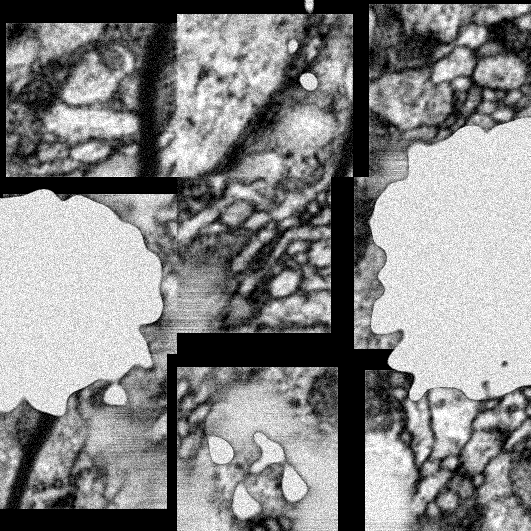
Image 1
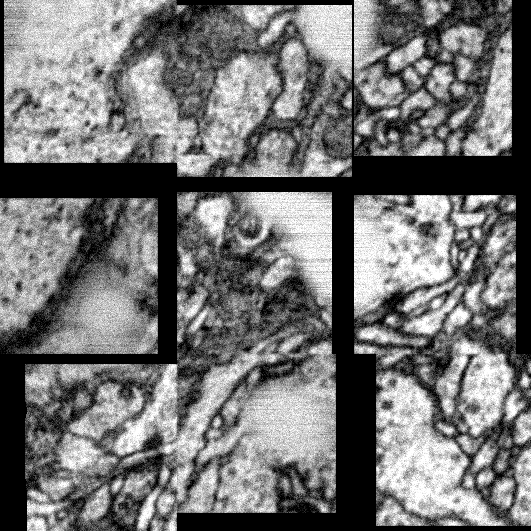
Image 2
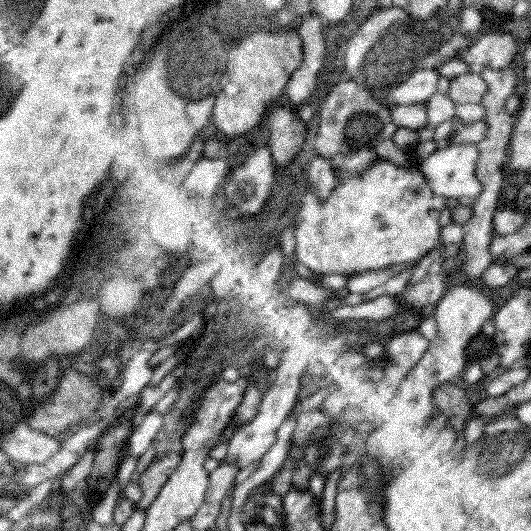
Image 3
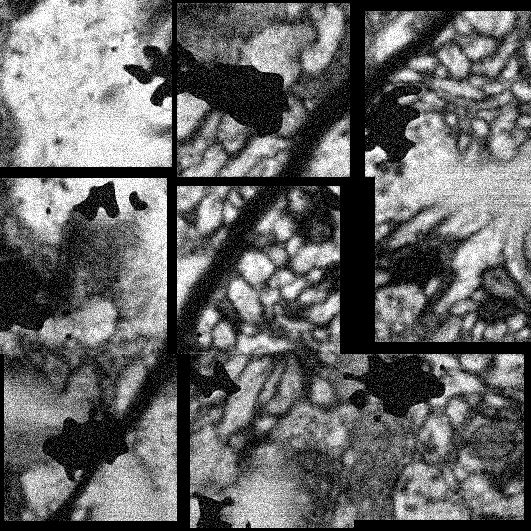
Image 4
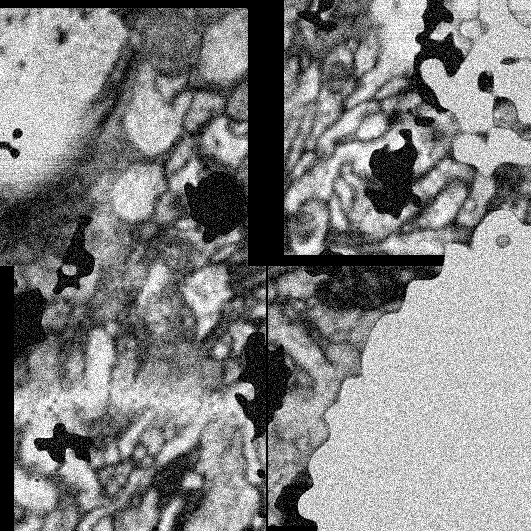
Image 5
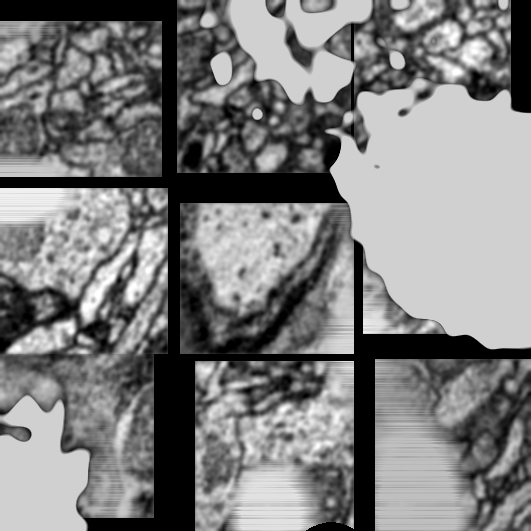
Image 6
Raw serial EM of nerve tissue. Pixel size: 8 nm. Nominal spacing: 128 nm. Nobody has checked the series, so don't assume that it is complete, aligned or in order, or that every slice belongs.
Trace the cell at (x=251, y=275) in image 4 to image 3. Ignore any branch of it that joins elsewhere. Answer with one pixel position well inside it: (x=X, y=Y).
(x=250, y=444)

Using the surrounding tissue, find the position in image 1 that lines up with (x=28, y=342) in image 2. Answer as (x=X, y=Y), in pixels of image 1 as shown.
(x=227, y=160)

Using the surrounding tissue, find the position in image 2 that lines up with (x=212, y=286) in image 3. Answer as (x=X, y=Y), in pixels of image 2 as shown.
(x=198, y=298)

